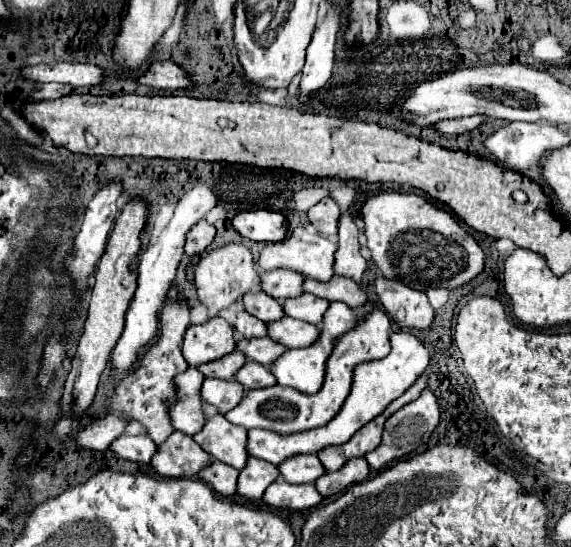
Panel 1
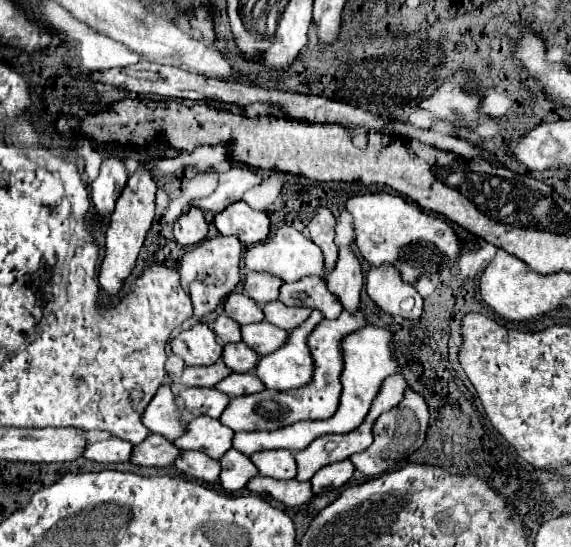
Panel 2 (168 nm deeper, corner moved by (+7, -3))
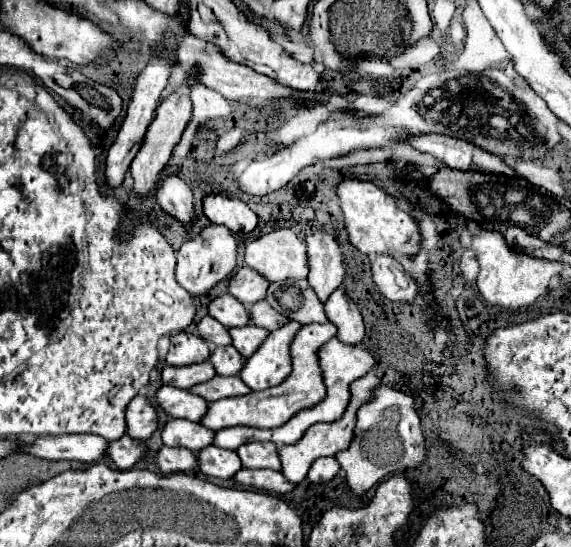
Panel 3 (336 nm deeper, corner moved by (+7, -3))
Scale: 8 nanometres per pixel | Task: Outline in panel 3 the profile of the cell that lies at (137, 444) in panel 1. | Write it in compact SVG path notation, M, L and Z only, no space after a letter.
M76 433L76 435L58 435L58 437L36 437L34 445L26 447L24 453L50 461L74 459L82 463L96 463L106 459L106 449L108 449L108 441L104 437L90 433Z

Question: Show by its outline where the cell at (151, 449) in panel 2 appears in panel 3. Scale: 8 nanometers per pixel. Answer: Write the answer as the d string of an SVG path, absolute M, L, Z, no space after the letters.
M124 435L118 441L112 441L110 449L108 449L108 459L118 469L132 469L146 455L148 455L146 443L144 441L136 441L130 435Z

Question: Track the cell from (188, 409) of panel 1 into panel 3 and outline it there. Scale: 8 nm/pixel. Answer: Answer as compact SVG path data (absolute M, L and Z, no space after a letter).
M136 395L128 409L126 409L126 421L128 421L128 435L134 439L150 439L154 431L158 429L158 411L152 403L152 399L144 395Z

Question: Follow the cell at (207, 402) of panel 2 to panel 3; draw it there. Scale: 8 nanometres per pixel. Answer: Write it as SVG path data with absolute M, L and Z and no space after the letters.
M164 385L156 393L156 401L170 417L200 421L204 417L204 411L208 411L206 399L200 399L200 395L194 395L186 389L178 389L170 385Z

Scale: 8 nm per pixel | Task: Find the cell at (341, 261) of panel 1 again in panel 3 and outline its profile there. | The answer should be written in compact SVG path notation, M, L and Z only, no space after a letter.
M340 285L324 305L328 319L338 327L336 339L344 343L362 343L364 339L364 321L356 303L346 295L344 285Z

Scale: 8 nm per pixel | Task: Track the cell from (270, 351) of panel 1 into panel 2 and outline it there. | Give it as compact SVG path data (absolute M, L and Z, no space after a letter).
M244 343L224 345L224 351L222 351L222 361L234 373L250 373L256 367L258 359L260 357L250 347L244 347Z

